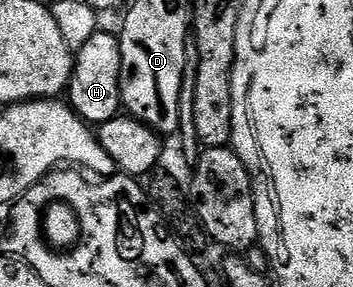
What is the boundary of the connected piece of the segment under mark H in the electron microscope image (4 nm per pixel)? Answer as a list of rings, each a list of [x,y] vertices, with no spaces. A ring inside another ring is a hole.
[[[98,31],[84,47],[77,51],[74,68],[69,79],[69,103],[76,113],[88,124],[102,125],[116,120],[121,104],[121,42],[116,34]]]

